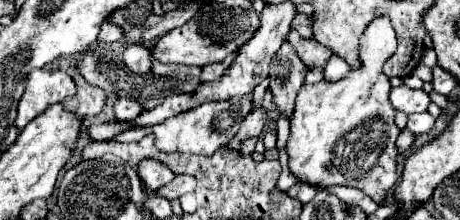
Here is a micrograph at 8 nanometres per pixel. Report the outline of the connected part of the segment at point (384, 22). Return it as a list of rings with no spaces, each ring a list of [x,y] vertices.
[[[386,16],[368,24],[360,40],[362,68],[352,70],[338,82],[318,82],[302,86],[290,118],[290,174],[298,182],[324,186],[352,186],[382,204],[396,184],[396,138],[400,128],[394,124],[390,106],[390,82],[382,72],[384,62],[396,52],[396,32]]]

